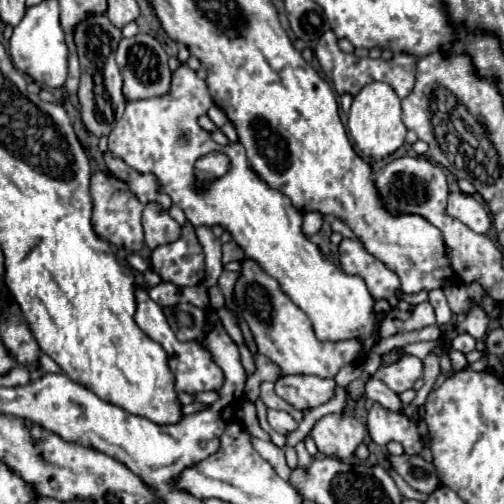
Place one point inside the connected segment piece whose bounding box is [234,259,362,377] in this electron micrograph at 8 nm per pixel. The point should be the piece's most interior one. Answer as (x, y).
(282, 332)

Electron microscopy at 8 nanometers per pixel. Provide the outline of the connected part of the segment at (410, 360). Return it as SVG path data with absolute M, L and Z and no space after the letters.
M402 355L398 361L386 367L380 365L374 377L386 383L392 391L402 393L406 389L412 389L414 383L422 377L422 361L414 355Z

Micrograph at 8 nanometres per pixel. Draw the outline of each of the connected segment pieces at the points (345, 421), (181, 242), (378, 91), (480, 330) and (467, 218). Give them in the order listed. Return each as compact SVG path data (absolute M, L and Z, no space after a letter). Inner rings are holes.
M330 413L318 419L310 431L320 453L350 459L366 435L366 425L346 413Z
M192 223L182 225L182 235L174 243L160 245L150 255L152 269L174 285L200 285L204 281L204 253Z
M380 81L364 85L352 97L352 107L348 111L348 131L356 147L374 159L384 159L386 155L402 147L406 137L406 127L402 123L402 107L396 91L388 87L388 83L380 83Z
M476 307L476 309L472 309L470 313L466 313L466 321L464 321L464 325L466 325L466 331L468 331L472 337L480 339L480 337L486 335L488 315L484 313L484 309Z
M450 193L448 197L448 215L460 219L464 225L468 225L476 233L486 233L490 229L490 215L482 207L480 201L476 201L472 195L464 193Z

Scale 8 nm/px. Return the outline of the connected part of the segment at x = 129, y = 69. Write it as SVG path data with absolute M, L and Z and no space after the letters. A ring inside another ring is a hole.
M138 33L130 39L122 39L116 51L116 63L120 67L124 79L124 97L126 101L148 99L156 95L166 95L170 91L170 69L168 69L168 55L162 45L148 33Z

